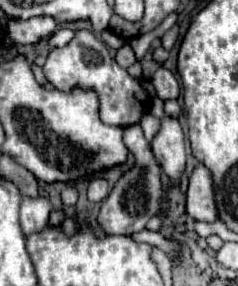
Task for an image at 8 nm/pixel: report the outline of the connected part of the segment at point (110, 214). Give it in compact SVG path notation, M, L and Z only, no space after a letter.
M139 125L125 127L123 143L133 153L135 163L133 163L133 167L127 169L127 173L121 175L121 179L115 183L111 195L107 195L107 199L103 199L103 203L101 203L99 225L109 235L133 235L137 231L143 231L147 221L161 211L163 199L165 199L165 189L161 183L161 167L153 155L149 141L145 141L141 127Z

